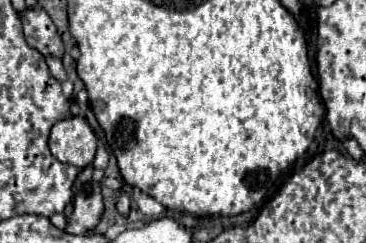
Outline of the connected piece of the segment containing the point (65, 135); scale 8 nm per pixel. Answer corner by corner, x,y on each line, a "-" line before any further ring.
72,115
52,127
48,147
58,161
84,169
96,155
96,135
84,117

